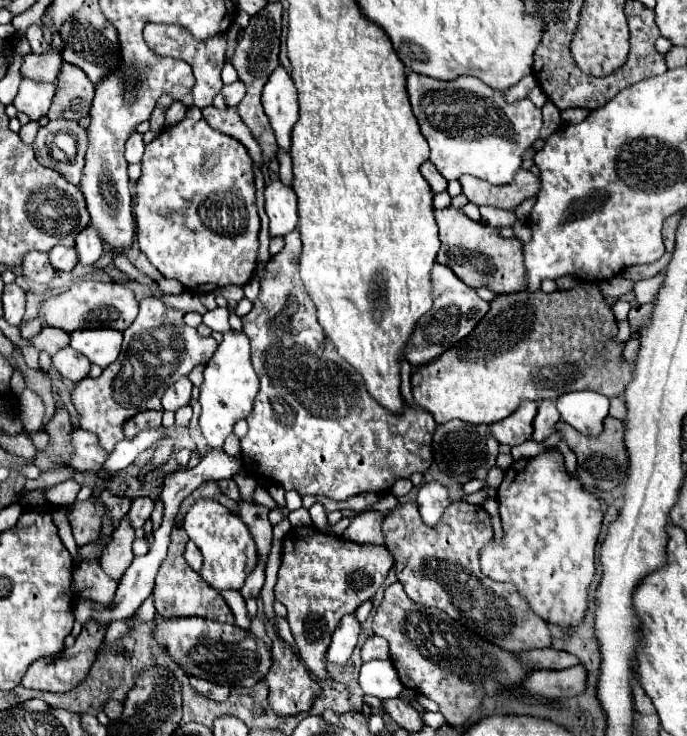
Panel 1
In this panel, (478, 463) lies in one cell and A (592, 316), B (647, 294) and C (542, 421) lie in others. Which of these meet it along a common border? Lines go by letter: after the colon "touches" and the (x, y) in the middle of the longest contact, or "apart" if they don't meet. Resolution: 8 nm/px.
A: touches (464, 421)
B: apart
C: apart

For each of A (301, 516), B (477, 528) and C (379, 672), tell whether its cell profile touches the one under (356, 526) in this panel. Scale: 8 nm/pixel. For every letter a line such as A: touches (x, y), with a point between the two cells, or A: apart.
A: apart
B: touches (381, 529)
C: apart

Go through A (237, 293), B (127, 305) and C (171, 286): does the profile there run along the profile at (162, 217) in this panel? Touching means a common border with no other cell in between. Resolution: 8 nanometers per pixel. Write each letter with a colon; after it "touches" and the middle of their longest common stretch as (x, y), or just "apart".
A: touches (227, 285)
B: apart
C: touches (176, 280)

